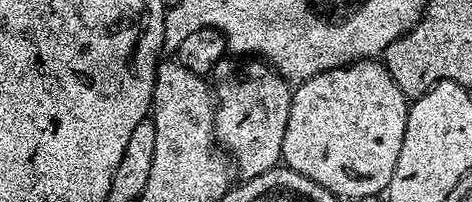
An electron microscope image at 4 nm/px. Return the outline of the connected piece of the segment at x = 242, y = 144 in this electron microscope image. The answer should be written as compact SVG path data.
M233 65L229 74L215 85L215 140L235 162L236 172L238 169L242 178L278 168L292 98L290 82L269 67L262 73L249 74L241 73L240 67Z

